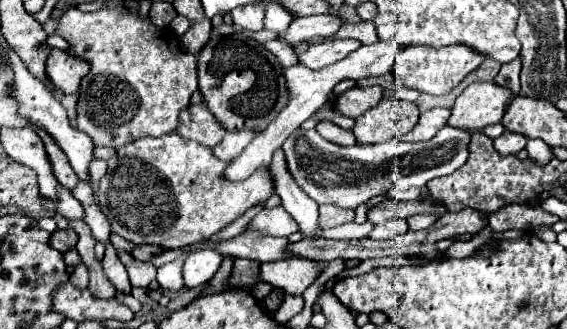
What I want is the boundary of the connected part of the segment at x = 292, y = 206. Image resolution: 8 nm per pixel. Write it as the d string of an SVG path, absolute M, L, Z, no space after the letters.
M279 148L279 152L275 152L275 156L271 160L271 172L273 172L273 180L275 180L275 192L281 196L283 208L295 218L303 236L307 236L307 238L315 236L319 230L317 202L311 200L303 192L303 188L299 188L295 184L295 180L291 180L291 174L287 172L287 160L283 156L283 148Z

